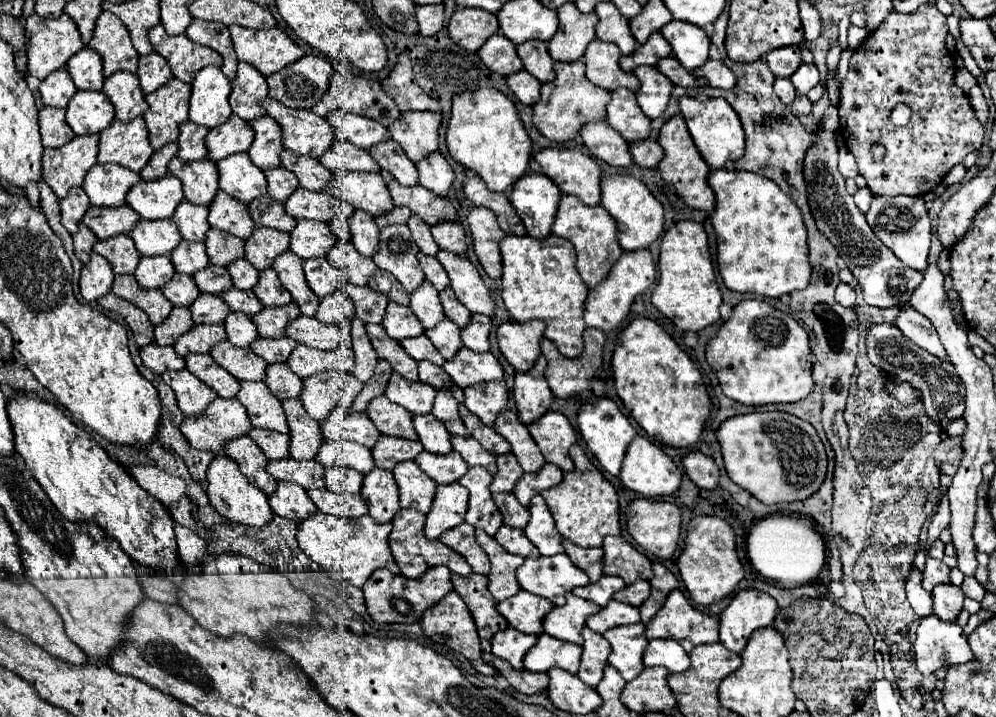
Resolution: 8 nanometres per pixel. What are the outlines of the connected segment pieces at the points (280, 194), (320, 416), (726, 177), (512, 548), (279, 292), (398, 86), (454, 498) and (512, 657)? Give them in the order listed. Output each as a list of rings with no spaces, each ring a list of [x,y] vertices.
[[[282,166],[264,170],[264,174],[268,180],[268,194],[278,202],[284,202],[298,188],[298,178]]]
[[[318,372],[304,380],[300,400],[304,404],[304,410],[312,418],[322,422],[338,404],[350,408],[352,400],[358,396],[358,390],[362,388],[364,384],[358,382],[352,372]]]
[[[712,170],[706,178],[710,188],[716,194],[716,208],[710,216],[712,228],[718,242],[718,272],[728,290],[734,292],[754,292],[768,298],[778,298],[794,290],[804,290],[810,282],[810,264],[808,264],[808,246],[806,246],[806,228],[800,216],[798,206],[766,176],[742,170]]]
[[[502,526],[494,538],[512,554],[518,554],[522,558],[538,558],[538,548],[524,536],[522,530],[518,528],[510,528],[510,526]]]
[[[272,268],[260,272],[258,282],[252,288],[252,292],[256,294],[256,298],[264,306],[284,306],[284,304],[292,302],[290,292],[284,290],[284,286],[280,284],[280,280],[278,280],[278,276],[276,276],[276,272]]]
[[[398,54],[398,64],[380,84],[386,90],[386,94],[396,102],[400,112],[410,112],[410,110],[440,112],[438,102],[434,102],[426,92],[422,92],[420,86],[414,82],[412,64],[406,54]]]
[[[454,482],[436,488],[432,510],[426,514],[424,536],[430,540],[440,538],[442,532],[464,522],[464,514],[468,510],[468,490]]]
[[[508,626],[508,630],[500,630],[498,634],[494,634],[492,638],[492,654],[510,662],[512,668],[522,670],[522,658],[524,654],[530,650],[530,646],[536,644],[534,634],[522,634],[520,630],[514,630],[512,626]]]

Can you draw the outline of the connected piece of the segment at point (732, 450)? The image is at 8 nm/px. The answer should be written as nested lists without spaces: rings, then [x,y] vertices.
[[[752,412],[724,420],[716,430],[724,468],[734,484],[764,504],[810,498],[826,476],[826,452],[812,424],[786,412]]]

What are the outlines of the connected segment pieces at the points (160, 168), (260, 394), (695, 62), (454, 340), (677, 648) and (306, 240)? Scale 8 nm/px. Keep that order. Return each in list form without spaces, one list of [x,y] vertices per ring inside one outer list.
[[[170,142],[166,146],[162,146],[160,150],[156,150],[150,158],[150,162],[144,166],[144,170],[140,172],[140,178],[144,180],[158,180],[162,176],[168,174],[168,162],[178,154],[178,144]]]
[[[240,382],[236,400],[246,408],[254,428],[268,428],[288,434],[288,422],[282,404],[272,396],[264,382]]]
[[[672,20],[666,26],[662,26],[660,32],[668,40],[674,56],[686,70],[694,70],[708,60],[710,38],[702,28],[682,20]]]
[[[444,318],[438,326],[434,326],[434,330],[426,330],[424,336],[434,344],[434,348],[446,358],[454,358],[454,354],[462,348],[462,338],[460,338],[460,328],[450,322],[448,318]]]
[[[664,638],[648,642],[642,662],[644,666],[664,666],[670,672],[684,672],[690,668],[690,658],[684,648],[678,642]]]
[[[298,220],[296,228],[290,232],[290,252],[300,256],[302,260],[314,256],[326,256],[334,244],[334,236],[328,224],[318,220]]]

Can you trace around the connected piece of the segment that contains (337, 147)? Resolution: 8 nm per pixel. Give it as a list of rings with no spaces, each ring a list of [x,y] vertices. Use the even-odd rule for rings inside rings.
[[[336,140],[320,160],[328,170],[354,170],[354,172],[378,172],[380,166],[368,154],[368,150],[354,146],[346,140]]]

